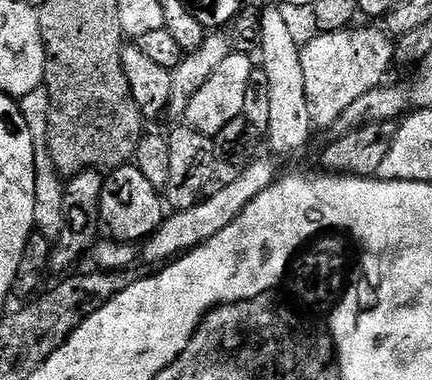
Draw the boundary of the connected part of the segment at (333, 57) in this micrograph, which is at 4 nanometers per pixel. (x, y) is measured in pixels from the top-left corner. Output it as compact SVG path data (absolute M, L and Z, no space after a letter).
M351 26L339 32L318 32L310 41L301 45L302 57L300 66L304 66L304 94L308 98L310 123L315 129L331 128L337 125L338 119L356 102L356 98L364 98L372 89L379 87L386 76L386 71L395 63L395 41L381 27L358 28Z

